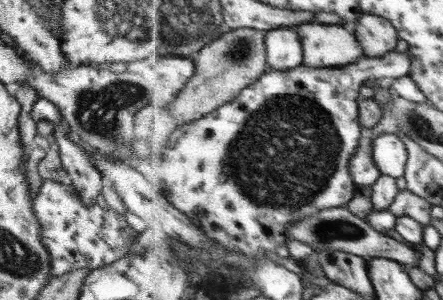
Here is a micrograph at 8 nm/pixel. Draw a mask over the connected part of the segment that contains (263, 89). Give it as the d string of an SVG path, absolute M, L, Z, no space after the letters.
M394 50L382 57L364 55L353 65L344 67L318 69L318 67L306 67L306 65L302 64L300 67L296 67L296 71L270 69L257 82L242 90L236 100L226 103L207 117L198 119L190 124L161 130L160 146L148 146L142 153L142 162L151 172L151 177L158 178L161 181L165 196L173 206L185 213L186 216L189 216L192 219L192 223L198 229L202 229L206 235L210 235L209 237L212 240L215 240L220 246L224 246L226 252L238 257L238 259L254 259L254 261L258 259L258 261L265 262L268 260L268 255L266 255L268 251L276 254L280 247L286 247L291 241L288 236L288 227L294 221L300 221L300 219L310 217L310 215L316 215L316 213L320 213L320 211L325 209L343 207L350 199L354 199L354 193L358 189L351 173L350 157L360 148L362 138L363 126L361 125L361 111L359 108L362 86L364 86L366 81L378 79L379 77L392 77L396 81L398 78L408 76L410 71L412 71L412 60L410 60L410 52L408 50L403 53Z

